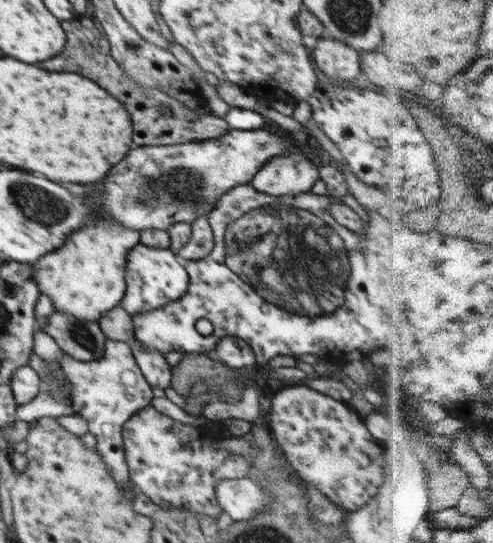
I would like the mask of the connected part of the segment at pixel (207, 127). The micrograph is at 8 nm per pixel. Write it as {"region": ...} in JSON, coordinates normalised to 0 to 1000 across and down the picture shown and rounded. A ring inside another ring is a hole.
{"region":[[[168,29],[154,37],[130,37],[126,39],[126,53],[134,57],[138,79],[130,83],[126,98],[110,105],[110,109],[118,109],[118,116],[110,112],[105,123],[122,127],[122,131],[162,134],[162,138],[203,153],[203,160],[211,160],[219,171],[227,171],[227,179],[243,182],[243,190],[252,190],[252,201],[264,208],[264,215],[272,223],[272,263],[276,267],[347,269],[444,254],[471,239],[452,217],[440,215],[434,210],[398,212],[398,208],[381,204],[381,199],[357,180],[325,166],[290,162],[264,145],[254,127],[243,123],[235,110],[227,109],[221,76],[195,52],[191,39]],[[325,201],[341,201],[341,206],[329,210]]]}

